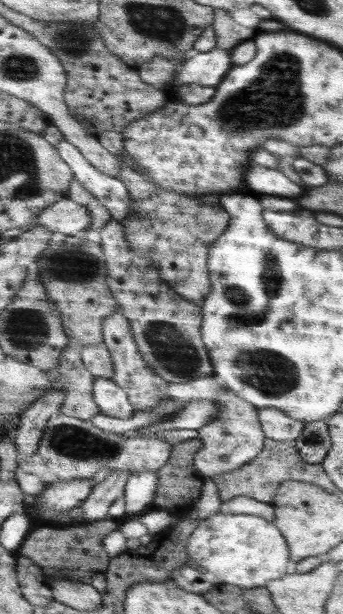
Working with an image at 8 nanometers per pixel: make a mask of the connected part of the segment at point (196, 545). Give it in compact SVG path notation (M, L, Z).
M216 513L200 521L186 545L189 565L205 571L214 581L240 588L256 588L291 570L290 550L278 527L261 516Z

